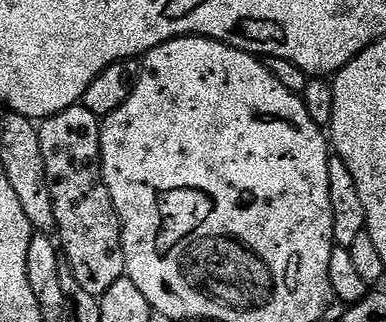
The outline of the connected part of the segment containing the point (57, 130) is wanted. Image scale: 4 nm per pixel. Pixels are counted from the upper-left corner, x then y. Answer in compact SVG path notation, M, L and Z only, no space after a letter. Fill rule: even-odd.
M137 59L120 61L107 67L107 71L100 73L91 83L91 87L87 87L83 103L67 107L67 111L59 111L59 115L54 117L44 118L37 130L43 147L43 167L49 205L51 210L53 209L53 221L61 232L59 245L63 250L64 260L69 262L69 272L72 280L76 282L76 288L89 292L95 298L100 298L101 294L107 291L107 287L111 287L111 283L126 276L125 252L121 246L123 223L117 218L109 189L105 186L105 178L101 176L102 119L109 117L119 107L123 107L127 99L131 99L131 91L135 91L135 83L141 74L141 67L142 62Z

